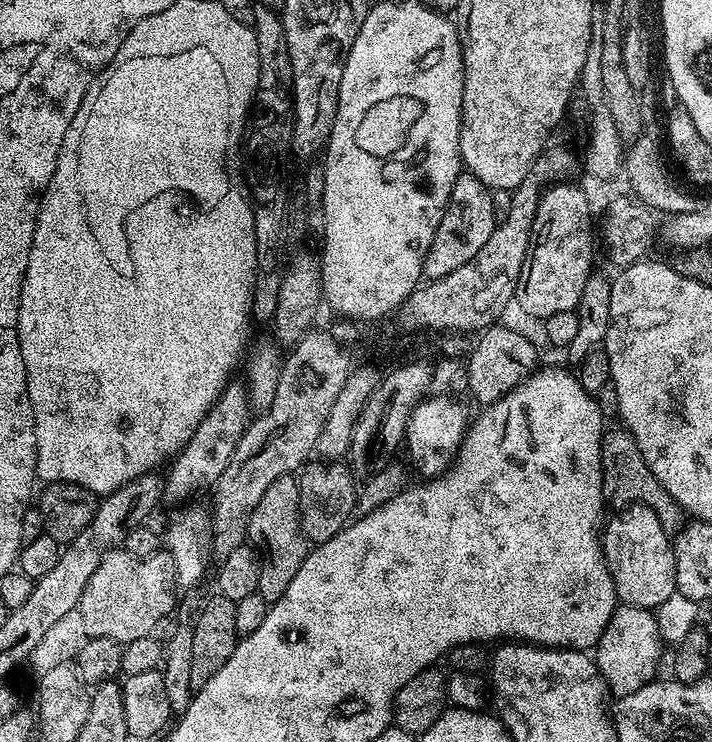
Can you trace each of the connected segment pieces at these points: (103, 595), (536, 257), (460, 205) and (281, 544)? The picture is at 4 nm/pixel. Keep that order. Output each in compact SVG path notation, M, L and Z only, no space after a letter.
M123 550L105 554L94 574L82 590L79 603L81 625L88 636L101 636L116 640L122 646L134 638L153 635L156 627L172 612L178 585L172 556L159 550L152 556L135 557Z
M568 182L553 183L540 197L540 205L532 227L532 247L526 254L522 274L516 283L515 307L517 304L528 316L543 318L550 314L575 312L587 279L594 273L594 267L592 267L592 208L588 205L587 194L578 185L564 183Z
M461 174L454 182L448 209L442 214L442 222L424 259L424 276L433 281L450 274L450 270L458 270L458 266L466 266L466 262L486 246L486 238L492 236L497 223L498 211L492 204L490 189L477 176Z
M285 474L270 482L258 506L254 506L254 514L250 514L247 543L260 557L256 591L271 605L286 594L286 586L290 586L310 551L309 541L304 539L304 531L300 528L300 481L295 475Z

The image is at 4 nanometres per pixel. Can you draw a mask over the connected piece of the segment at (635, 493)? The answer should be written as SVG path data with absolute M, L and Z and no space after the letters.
M623 427L605 431L600 439L600 465L602 466L602 490L604 499L613 509L623 510L632 504L645 504L658 514L658 522L662 522L662 530L666 530L669 538L680 533L682 521L686 513L670 498L666 486L654 478L650 466L646 466L646 458L642 458L642 450L638 450L638 442L634 442L632 435Z

